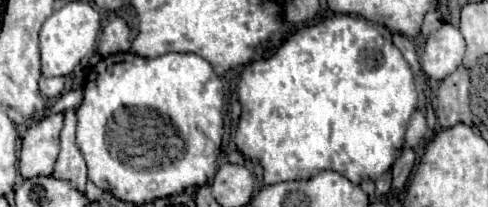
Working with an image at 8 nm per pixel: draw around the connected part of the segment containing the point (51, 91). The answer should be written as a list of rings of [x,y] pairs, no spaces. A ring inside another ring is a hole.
[[[42,78],[40,80],[40,92],[48,100],[54,100],[58,94],[62,94],[62,90],[64,90],[62,78]]]

